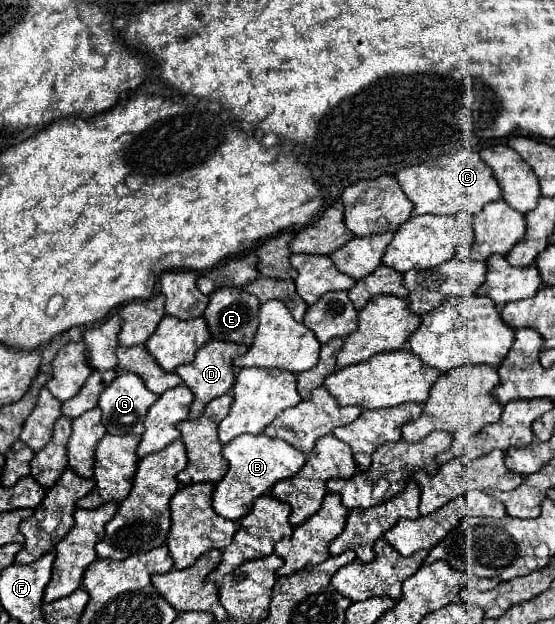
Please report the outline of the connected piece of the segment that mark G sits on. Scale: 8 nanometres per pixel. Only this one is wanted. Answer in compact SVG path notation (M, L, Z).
M118 372L114 382L100 394L102 424L108 434L142 434L148 408L158 394L148 392L144 380L132 372Z

